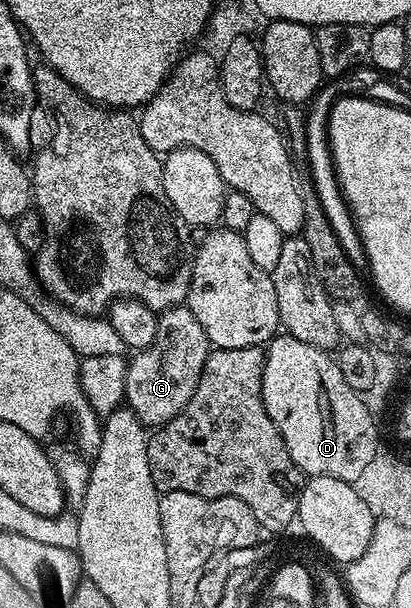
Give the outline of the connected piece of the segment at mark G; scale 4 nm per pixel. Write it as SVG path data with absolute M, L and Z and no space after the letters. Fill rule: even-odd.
M188 306L171 307L167 311L160 312L157 316L158 335L154 343L145 350L138 350L128 360L126 369L126 387L124 402L130 411L137 414L140 423L144 423L146 428L156 429L164 425L167 421L179 414L191 401L195 389L199 385L199 377L203 373L203 365L207 361L211 350L211 344L207 333L203 333L203 325L195 321L195 317L189 311Z

